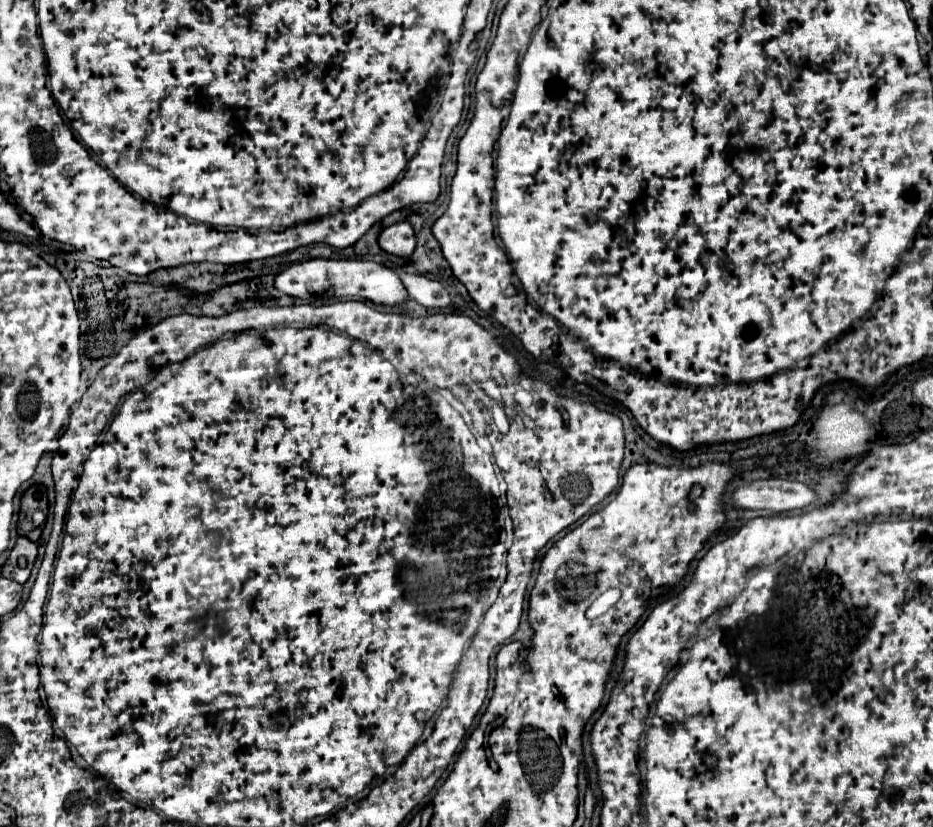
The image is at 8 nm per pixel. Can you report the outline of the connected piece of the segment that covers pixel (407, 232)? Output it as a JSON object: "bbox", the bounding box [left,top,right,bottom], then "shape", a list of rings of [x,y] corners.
{"bbox":[378,222,416,256],"shape":[[[398,222],[384,228],[378,236],[378,244],[384,252],[394,256],[410,256],[416,248],[416,236],[410,222]]]}

